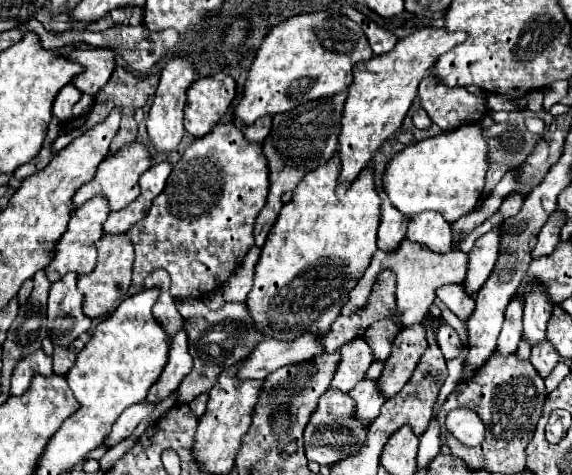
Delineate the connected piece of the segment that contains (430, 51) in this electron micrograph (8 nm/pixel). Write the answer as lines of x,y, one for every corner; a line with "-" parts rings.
418,27
412,35
400,39
396,47
384,55
376,55
354,67
354,83
348,89
348,99
342,115
342,133
338,157
342,161
340,181
348,187
360,171
370,163
382,143
392,137
406,117
414,97
418,95
418,83
432,69
440,55
460,45
466,39
464,31
446,31
438,27

